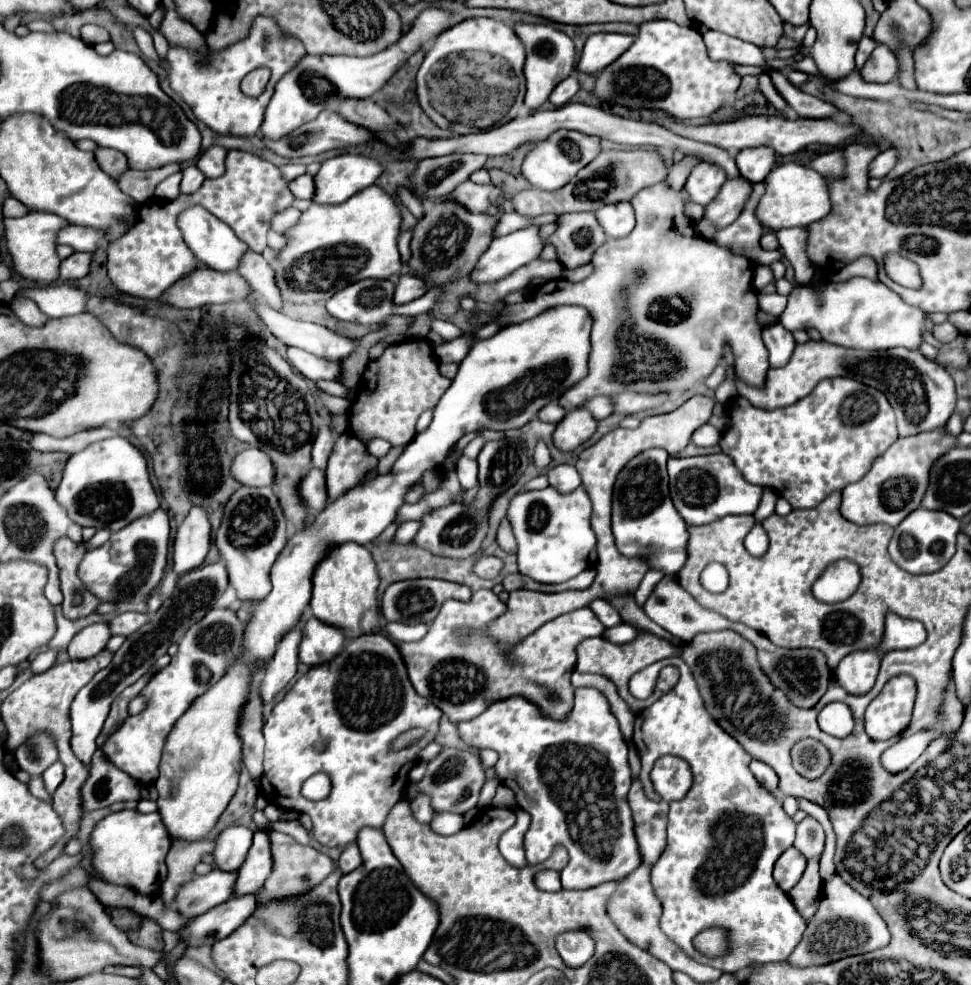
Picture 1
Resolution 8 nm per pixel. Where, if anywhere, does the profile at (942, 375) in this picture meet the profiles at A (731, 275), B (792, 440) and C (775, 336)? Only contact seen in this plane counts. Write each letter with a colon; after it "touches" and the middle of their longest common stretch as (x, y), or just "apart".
A: touches (754, 386)
B: touches (815, 387)
C: touches (789, 359)

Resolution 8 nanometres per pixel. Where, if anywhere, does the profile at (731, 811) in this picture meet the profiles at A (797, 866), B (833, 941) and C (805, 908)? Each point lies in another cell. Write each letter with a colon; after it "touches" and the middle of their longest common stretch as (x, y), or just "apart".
A: touches (773, 875)
B: touches (798, 942)
C: touches (796, 908)

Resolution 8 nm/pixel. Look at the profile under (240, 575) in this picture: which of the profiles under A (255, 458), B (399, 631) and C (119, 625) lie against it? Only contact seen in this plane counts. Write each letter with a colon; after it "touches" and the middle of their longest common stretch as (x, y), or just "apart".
A: touches (255, 486)
B: apart
C: apart

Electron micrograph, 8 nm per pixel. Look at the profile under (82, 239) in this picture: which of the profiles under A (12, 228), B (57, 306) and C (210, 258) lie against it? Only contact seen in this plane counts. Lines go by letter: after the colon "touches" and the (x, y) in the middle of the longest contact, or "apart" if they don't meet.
A: touches (57, 233)
B: apart
C: apart

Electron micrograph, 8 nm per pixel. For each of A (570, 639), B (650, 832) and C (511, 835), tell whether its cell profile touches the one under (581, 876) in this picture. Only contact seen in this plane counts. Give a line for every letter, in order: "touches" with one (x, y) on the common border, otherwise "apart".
A: touches (529, 702)
B: touches (632, 821)
C: touches (525, 832)

